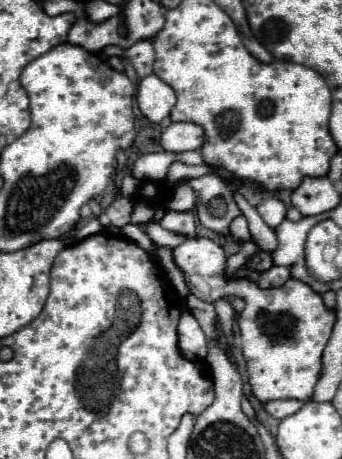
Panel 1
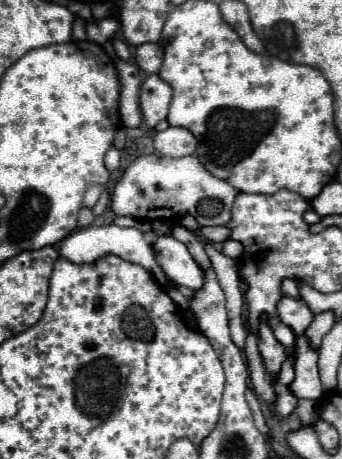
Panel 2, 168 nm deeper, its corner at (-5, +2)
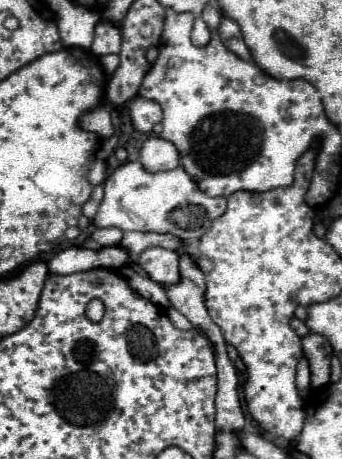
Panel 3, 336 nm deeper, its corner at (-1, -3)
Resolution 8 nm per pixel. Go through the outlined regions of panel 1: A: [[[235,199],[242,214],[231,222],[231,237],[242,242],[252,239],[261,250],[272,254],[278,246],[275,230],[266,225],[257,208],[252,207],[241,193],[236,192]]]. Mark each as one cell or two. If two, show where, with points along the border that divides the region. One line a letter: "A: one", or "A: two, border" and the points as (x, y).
A: two, border (242, 213), (246, 218), (252, 238)

